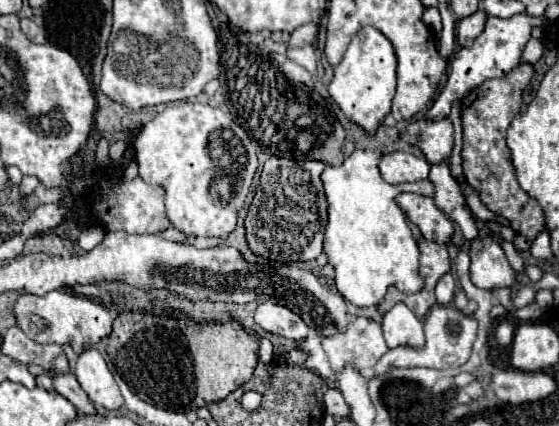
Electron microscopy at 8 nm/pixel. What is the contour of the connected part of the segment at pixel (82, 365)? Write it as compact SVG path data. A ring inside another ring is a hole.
M86 348L78 354L74 376L96 406L102 406L104 410L118 410L124 404L120 388L108 370L104 356L96 348Z

